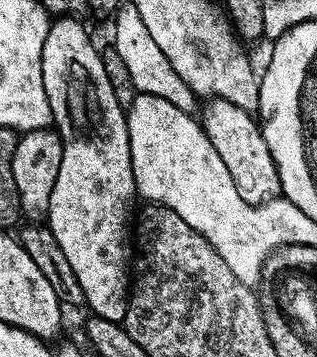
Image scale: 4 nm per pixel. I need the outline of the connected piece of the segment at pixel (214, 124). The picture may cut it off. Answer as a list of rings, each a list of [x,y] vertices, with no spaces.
[[[214,99],[207,104],[202,126],[208,134],[210,145],[222,157],[226,169],[230,169],[230,177],[234,181],[234,189],[238,189],[238,197],[247,203],[266,203],[281,194],[278,169],[274,165],[274,157],[270,157],[270,149],[260,132],[259,122],[249,112],[238,109],[238,105],[230,105],[225,99]]]

